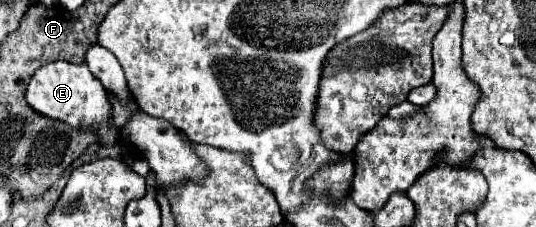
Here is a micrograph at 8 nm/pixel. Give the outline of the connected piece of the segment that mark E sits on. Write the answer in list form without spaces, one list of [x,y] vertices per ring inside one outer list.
[[[51,62],[45,68],[39,68],[25,94],[29,106],[33,106],[37,112],[71,124],[73,128],[79,126],[91,126],[99,132],[99,142],[109,144],[119,138],[119,130],[109,124],[111,118],[111,104],[107,100],[107,92],[103,84],[89,72],[87,64],[69,64],[69,62]]]

